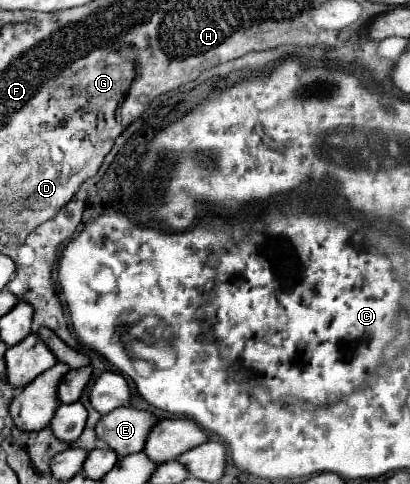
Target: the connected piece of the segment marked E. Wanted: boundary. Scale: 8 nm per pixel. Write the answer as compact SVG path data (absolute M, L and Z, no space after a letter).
M121 407L101 417L95 427L95 433L119 457L125 457L143 451L149 431L153 429L153 425L157 425L157 421L159 419L149 411Z

